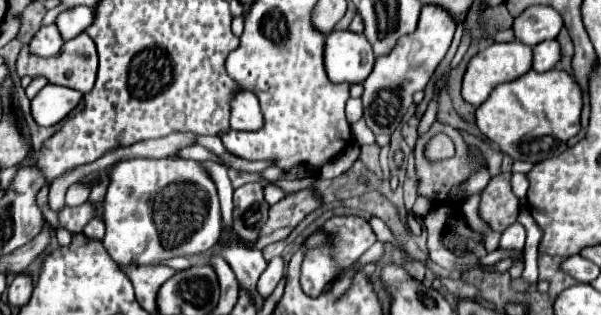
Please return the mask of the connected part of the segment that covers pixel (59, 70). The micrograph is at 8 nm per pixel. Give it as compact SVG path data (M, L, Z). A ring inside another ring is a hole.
M82 33L70 41L66 41L60 49L58 55L54 57L38 57L38 55L32 55L28 45L24 45L20 49L20 55L16 59L16 73L18 77L24 77L24 75L30 75L30 77L46 77L50 83L54 85L62 85L62 87L70 87L70 89L76 89L76 91L82 91L82 93L88 93L92 87L94 87L94 81L96 81L96 67L98 67L98 55L96 55L96 45L94 41L88 37L88 33Z

